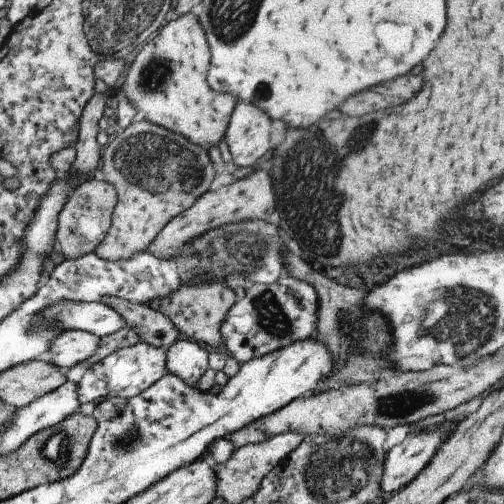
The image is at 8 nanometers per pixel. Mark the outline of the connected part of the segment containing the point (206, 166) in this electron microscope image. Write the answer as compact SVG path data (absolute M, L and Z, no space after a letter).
M133 122L125 129L118 129L102 149L101 167L104 180L116 187L117 203L111 216L108 234L94 249L94 253L104 260L117 261L132 258L135 252L144 251L164 226L175 216L188 210L199 196L208 192L215 174L212 165L213 162L204 147L153 122Z

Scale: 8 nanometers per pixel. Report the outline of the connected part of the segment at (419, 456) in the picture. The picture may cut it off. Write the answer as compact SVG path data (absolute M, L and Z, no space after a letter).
M438 428L429 433L410 433L387 453L380 481L381 490L393 494L411 483L436 454L441 442Z

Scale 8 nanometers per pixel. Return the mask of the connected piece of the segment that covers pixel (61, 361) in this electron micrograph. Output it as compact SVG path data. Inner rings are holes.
M62 331L55 336L49 349L39 358L61 370L70 369L84 362L95 351L99 340L96 335L86 331Z

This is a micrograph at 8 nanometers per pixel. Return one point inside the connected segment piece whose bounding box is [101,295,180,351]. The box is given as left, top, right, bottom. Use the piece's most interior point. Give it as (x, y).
(155, 329)

